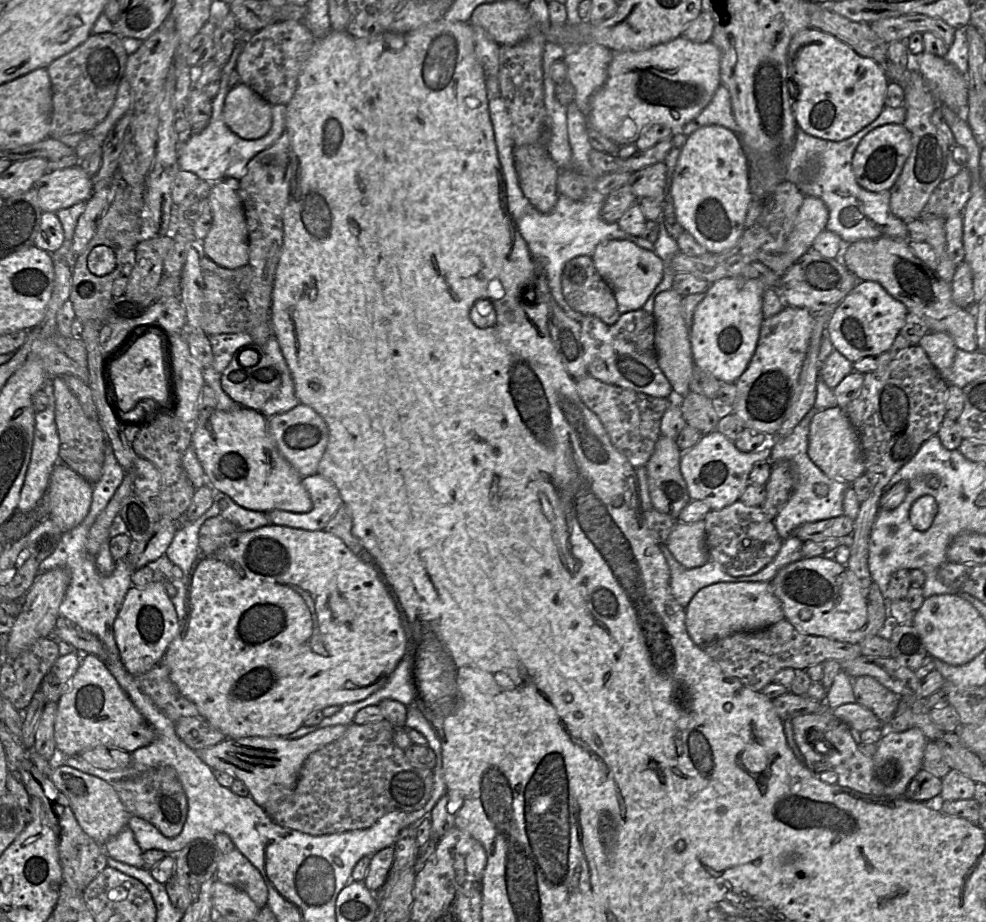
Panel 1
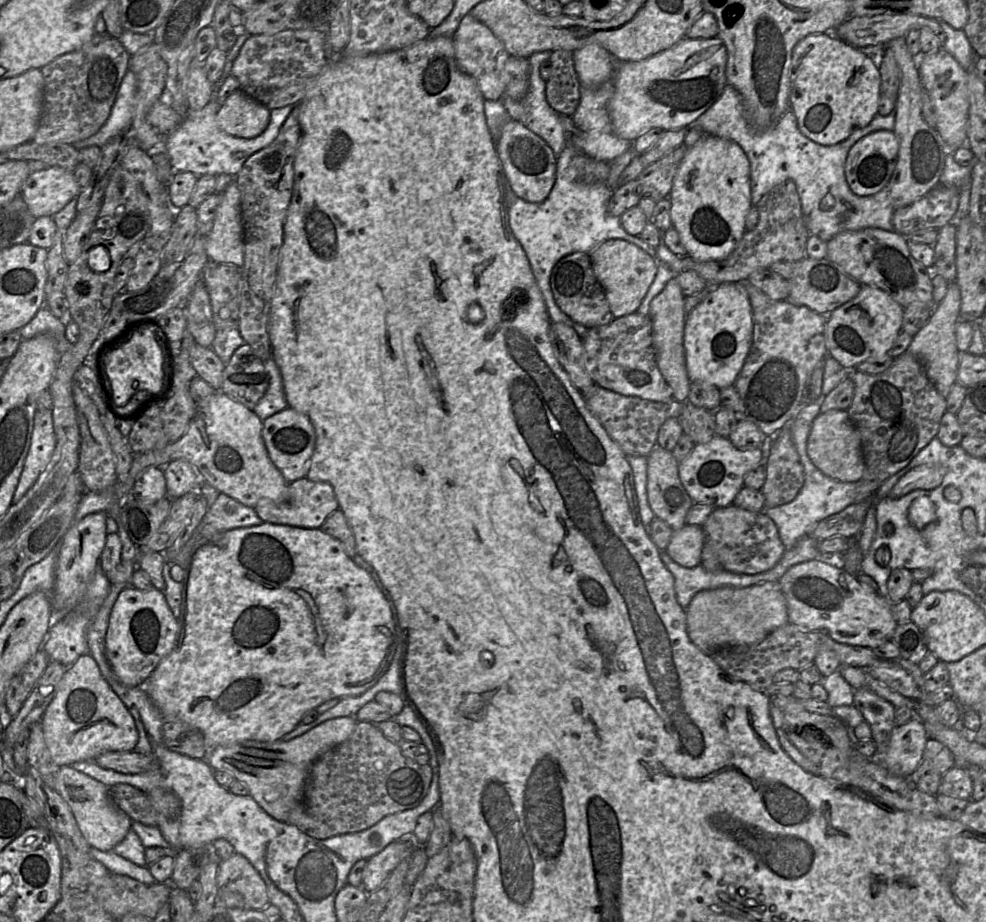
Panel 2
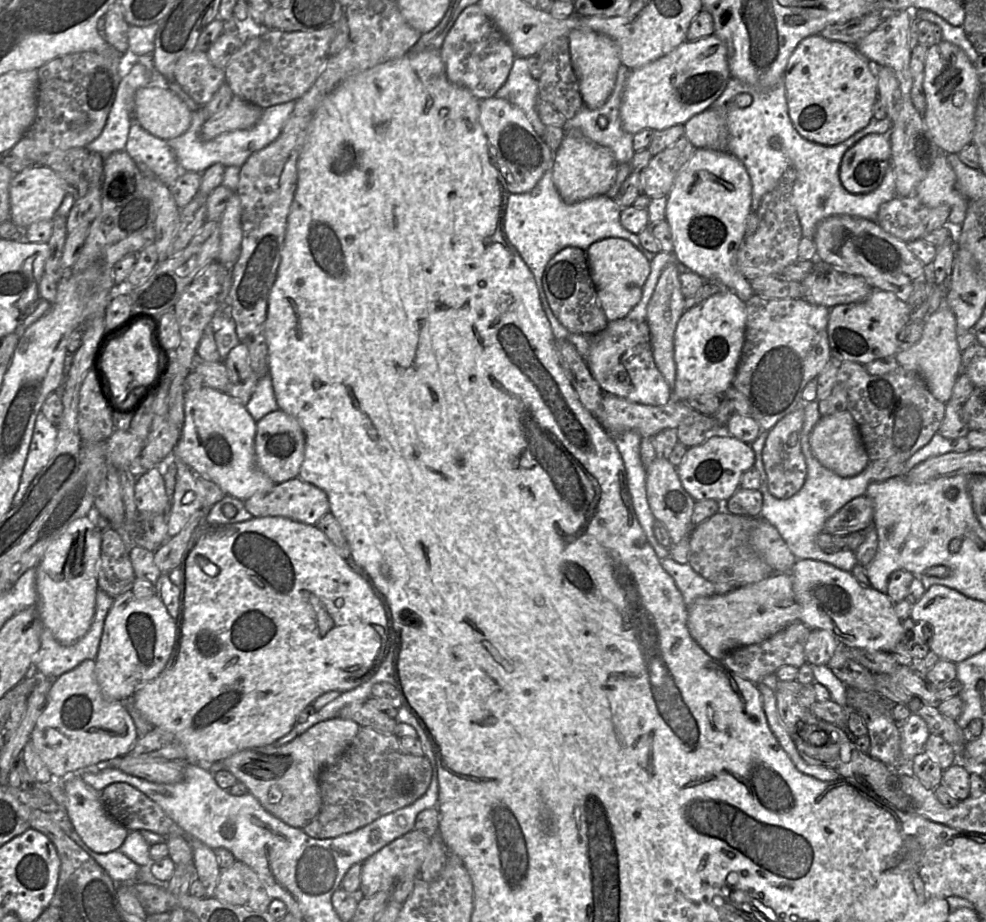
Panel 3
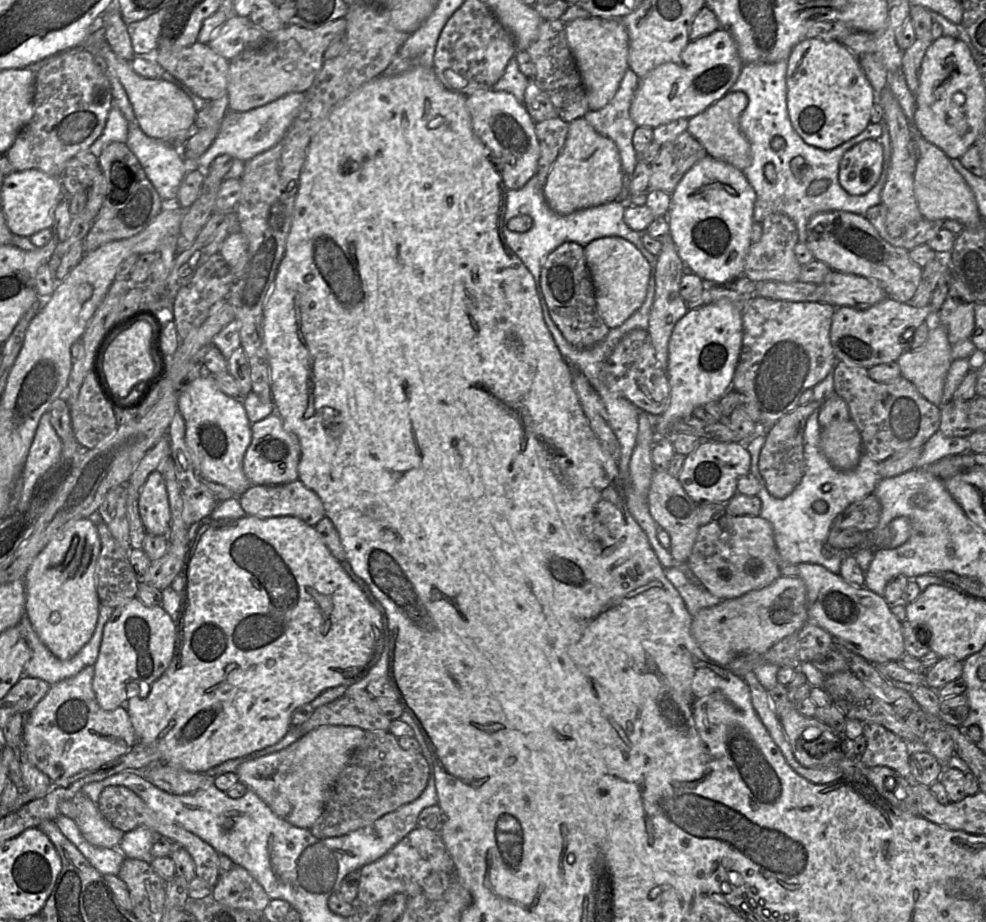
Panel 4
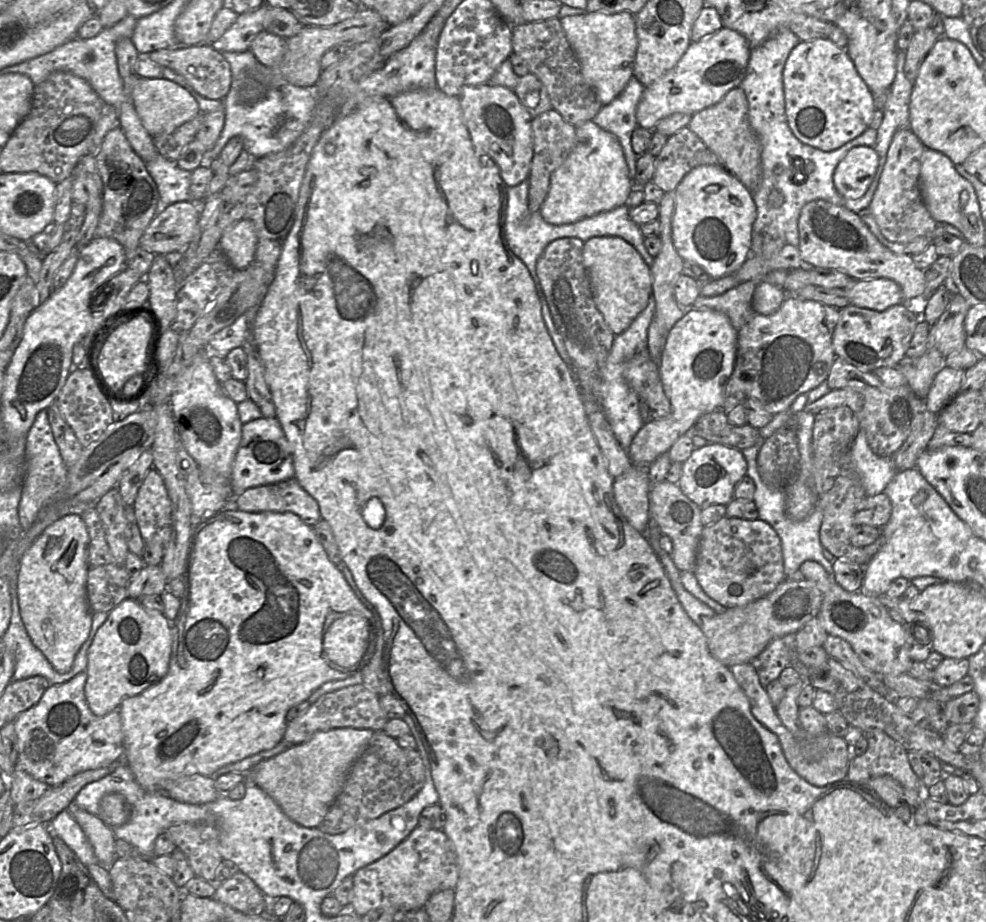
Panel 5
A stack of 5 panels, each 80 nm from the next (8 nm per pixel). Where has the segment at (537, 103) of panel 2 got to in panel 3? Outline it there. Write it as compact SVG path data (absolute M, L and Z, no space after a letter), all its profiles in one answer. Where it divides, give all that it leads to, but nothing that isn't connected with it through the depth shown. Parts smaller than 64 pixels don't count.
M515 57L507 80L495 97L505 99L520 108L534 130L540 136L545 134L546 125L540 120L536 110L539 100L538 82L529 72L527 58Z

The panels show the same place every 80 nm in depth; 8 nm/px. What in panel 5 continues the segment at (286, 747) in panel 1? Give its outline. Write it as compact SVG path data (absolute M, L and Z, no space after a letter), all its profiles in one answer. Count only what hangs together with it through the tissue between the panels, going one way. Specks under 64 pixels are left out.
M351 727L316 732L308 741L290 746L253 766L249 776L281 810L297 824L320 826L330 806L342 791L349 771L367 748L374 731Z

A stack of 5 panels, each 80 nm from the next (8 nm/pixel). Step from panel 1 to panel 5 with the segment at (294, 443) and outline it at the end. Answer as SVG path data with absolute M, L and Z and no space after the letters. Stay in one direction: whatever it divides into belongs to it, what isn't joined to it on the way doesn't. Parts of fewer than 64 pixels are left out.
M262 417L243 424L242 439L230 475L234 497L240 496L249 488L277 484L294 478L294 475L291 447L278 419Z

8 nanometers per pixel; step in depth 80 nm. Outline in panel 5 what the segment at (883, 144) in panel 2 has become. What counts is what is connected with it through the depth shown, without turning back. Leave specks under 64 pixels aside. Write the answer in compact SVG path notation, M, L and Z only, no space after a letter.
M856 146L848 151L835 168L833 182L844 198L861 198L872 183L879 164L874 147Z

